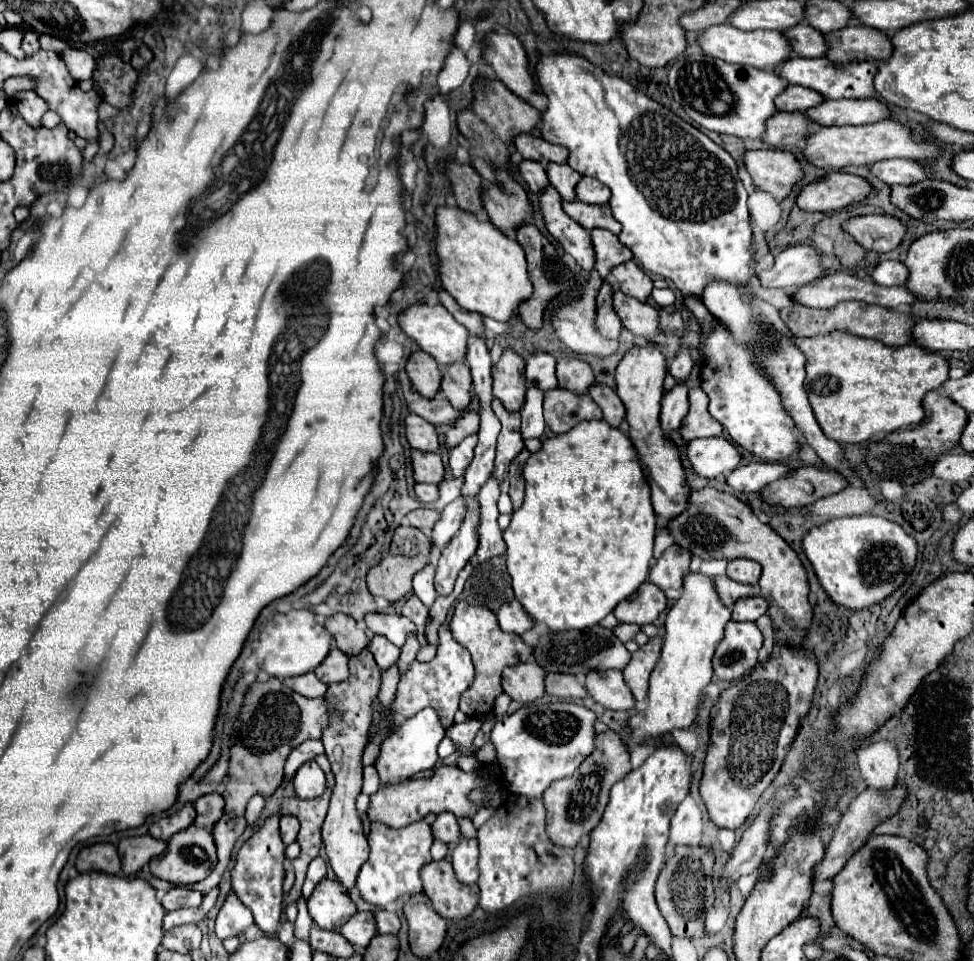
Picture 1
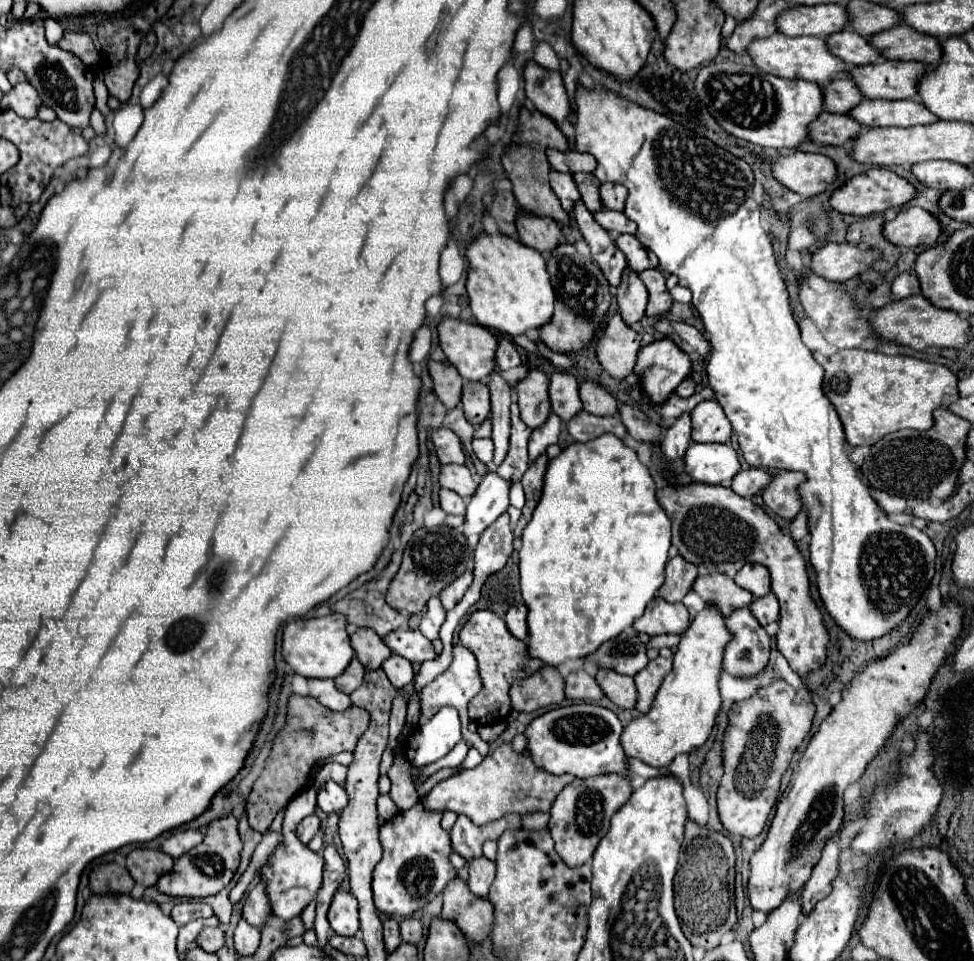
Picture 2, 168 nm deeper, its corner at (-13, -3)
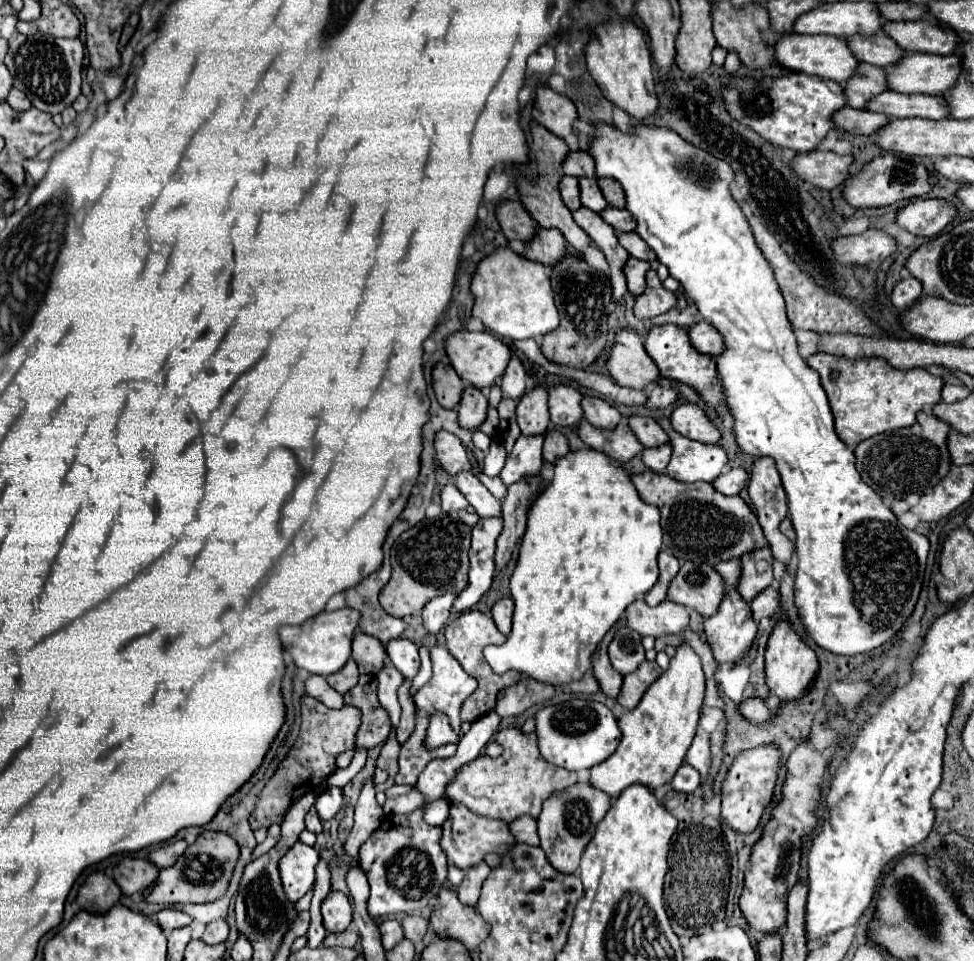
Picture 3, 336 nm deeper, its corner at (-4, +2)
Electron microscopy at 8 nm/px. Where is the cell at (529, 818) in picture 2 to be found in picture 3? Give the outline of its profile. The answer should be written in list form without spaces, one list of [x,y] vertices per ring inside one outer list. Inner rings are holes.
[[[521,816],[515,822],[509,824],[513,836],[517,842],[525,842],[529,846],[539,846],[539,836],[537,836],[537,822],[531,816]]]

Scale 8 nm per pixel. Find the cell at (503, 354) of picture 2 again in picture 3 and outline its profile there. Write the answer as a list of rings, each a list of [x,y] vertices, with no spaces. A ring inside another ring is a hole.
[[[513,354],[505,374],[503,374],[503,380],[501,380],[501,390],[505,396],[513,398],[513,400],[519,400],[527,390],[525,390],[525,368],[523,364],[519,362],[519,358]]]

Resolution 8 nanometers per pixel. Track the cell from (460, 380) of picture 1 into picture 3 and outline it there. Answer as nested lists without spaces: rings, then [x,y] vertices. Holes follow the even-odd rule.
[[[467,386],[457,412],[459,412],[459,426],[465,430],[475,430],[485,422],[487,398],[481,394],[481,390]]]

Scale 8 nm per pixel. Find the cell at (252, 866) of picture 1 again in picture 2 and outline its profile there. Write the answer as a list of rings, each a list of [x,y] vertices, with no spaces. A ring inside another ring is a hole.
[[[308,787],[308,791],[302,791],[298,797],[292,799],[292,803],[286,809],[284,825],[282,825],[282,843],[274,849],[268,863],[260,871],[260,879],[266,885],[266,895],[272,907],[272,913],[280,917],[282,921],[290,921],[294,915],[300,915],[300,911],[308,905],[310,899],[316,897],[316,891],[320,889],[322,881],[322,855],[310,851],[306,845],[300,843],[296,837],[298,823],[310,815],[316,809],[316,789]]]

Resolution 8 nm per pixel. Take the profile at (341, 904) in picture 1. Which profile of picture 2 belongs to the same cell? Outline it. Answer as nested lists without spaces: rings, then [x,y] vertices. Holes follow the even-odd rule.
[[[336,891],[328,909],[328,921],[334,933],[354,935],[358,931],[358,903],[352,893]]]

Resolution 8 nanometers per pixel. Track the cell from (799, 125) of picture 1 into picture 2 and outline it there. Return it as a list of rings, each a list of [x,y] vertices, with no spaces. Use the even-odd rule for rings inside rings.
[[[822,111],[810,125],[808,125],[808,139],[820,145],[846,145],[850,143],[860,125],[852,121],[848,115],[834,115]]]

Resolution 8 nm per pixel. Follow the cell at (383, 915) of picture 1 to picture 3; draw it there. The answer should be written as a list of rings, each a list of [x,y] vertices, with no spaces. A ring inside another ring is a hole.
[[[405,916],[401,924],[403,924],[403,930],[405,930],[405,938],[411,940],[413,944],[419,942],[425,936],[427,926],[429,926],[429,922],[421,916]]]

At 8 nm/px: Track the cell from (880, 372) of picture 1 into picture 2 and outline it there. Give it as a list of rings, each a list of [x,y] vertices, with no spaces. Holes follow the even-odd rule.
[[[840,349],[832,357],[814,353],[816,361],[824,367],[822,391],[836,407],[838,417],[844,427],[846,441],[850,445],[874,445],[884,435],[900,429],[918,429],[926,431],[934,425],[932,411],[940,407],[944,393],[958,393],[958,377],[944,365],[922,361],[908,355],[884,355],[880,351],[862,351],[862,349]]]

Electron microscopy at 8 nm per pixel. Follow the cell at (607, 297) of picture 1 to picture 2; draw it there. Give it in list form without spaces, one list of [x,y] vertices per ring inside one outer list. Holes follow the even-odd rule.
[[[626,269],[622,273],[622,283],[616,289],[616,301],[618,301],[620,315],[628,327],[632,327],[644,317],[648,293],[638,273],[634,273],[632,269]]]

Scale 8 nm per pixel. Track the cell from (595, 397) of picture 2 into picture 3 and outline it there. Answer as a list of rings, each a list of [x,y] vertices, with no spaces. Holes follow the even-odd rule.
[[[585,396],[581,402],[583,410],[585,410],[585,420],[591,426],[599,426],[601,430],[611,430],[621,422],[621,414],[619,410],[605,402],[603,398],[593,398],[593,396]]]

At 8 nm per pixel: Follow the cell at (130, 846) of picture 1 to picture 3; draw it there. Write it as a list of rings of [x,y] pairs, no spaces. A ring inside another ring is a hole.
[[[125,858],[115,866],[115,882],[125,896],[143,892],[149,884],[155,882],[157,874],[159,870],[151,862],[139,858]]]

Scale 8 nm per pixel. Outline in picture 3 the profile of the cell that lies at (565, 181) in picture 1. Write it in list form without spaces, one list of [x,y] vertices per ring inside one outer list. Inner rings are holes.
[[[579,178],[581,186],[581,202],[593,212],[605,210],[609,204],[605,202],[605,196],[601,194],[601,188],[597,184],[597,178]]]

